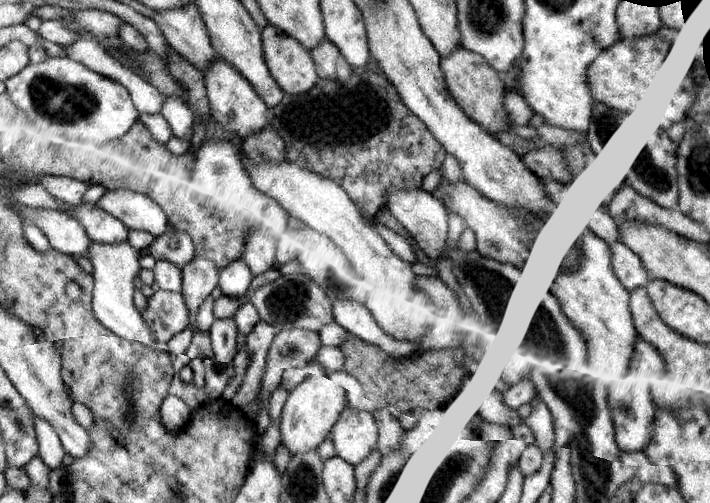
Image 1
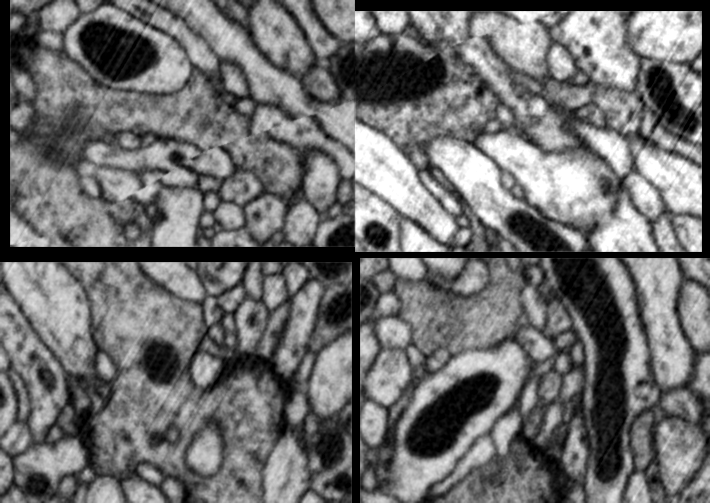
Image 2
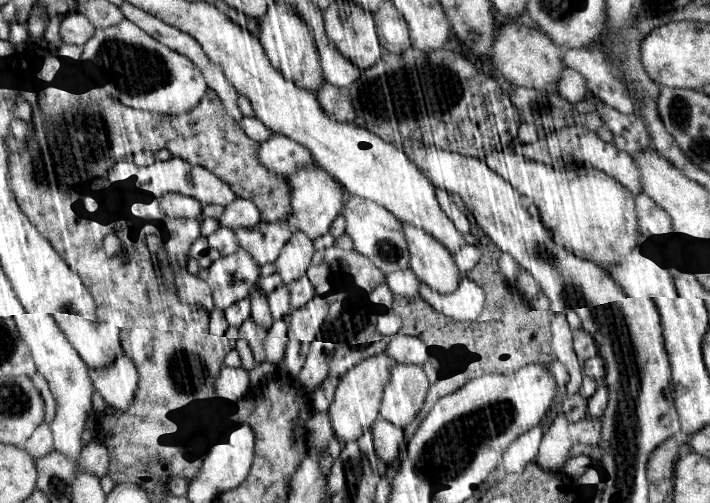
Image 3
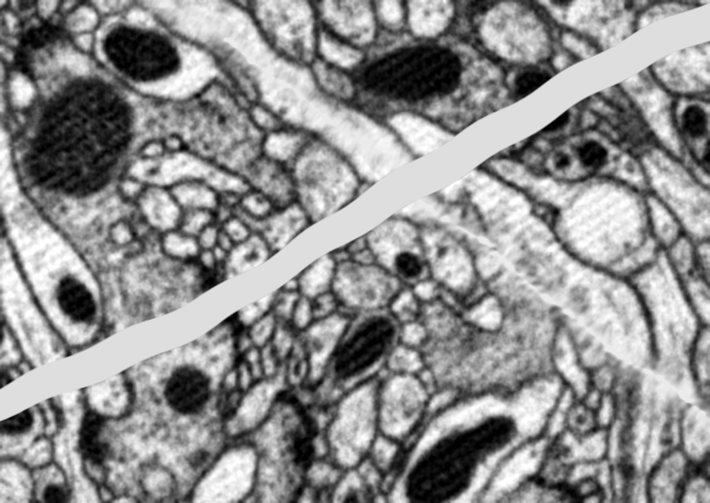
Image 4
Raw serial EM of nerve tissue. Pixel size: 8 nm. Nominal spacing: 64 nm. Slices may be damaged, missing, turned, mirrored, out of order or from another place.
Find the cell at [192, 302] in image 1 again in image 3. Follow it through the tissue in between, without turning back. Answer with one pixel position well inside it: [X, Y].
[263, 241]

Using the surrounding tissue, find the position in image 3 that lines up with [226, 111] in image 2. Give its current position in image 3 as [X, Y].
[241, 134]

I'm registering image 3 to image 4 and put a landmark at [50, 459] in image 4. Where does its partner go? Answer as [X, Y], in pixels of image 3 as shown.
[51, 446]

